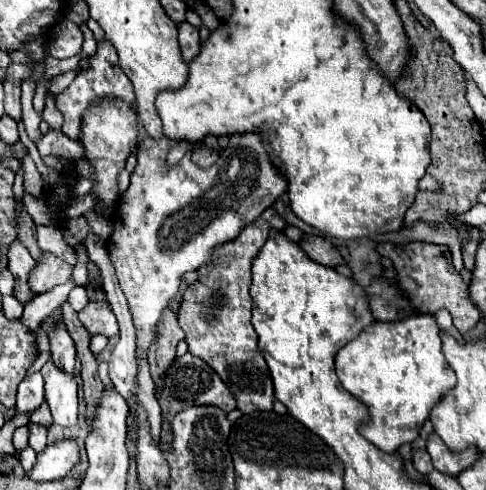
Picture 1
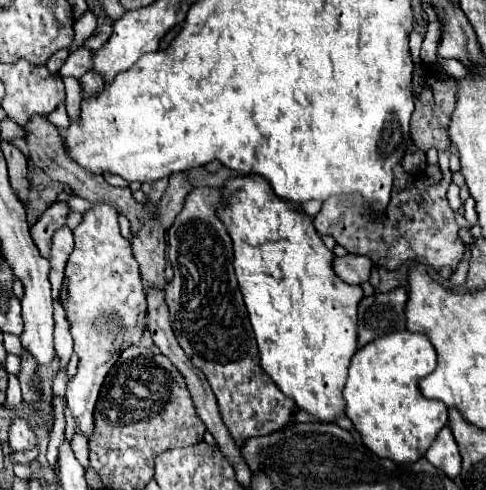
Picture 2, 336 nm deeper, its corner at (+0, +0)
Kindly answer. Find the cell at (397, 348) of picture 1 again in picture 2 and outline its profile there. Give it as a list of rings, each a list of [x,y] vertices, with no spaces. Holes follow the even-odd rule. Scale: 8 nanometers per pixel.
[[[393,332],[369,342],[369,346],[359,348],[349,364],[349,376],[343,388],[343,398],[347,402],[347,416],[361,432],[363,442],[383,458],[391,458],[395,462],[417,462],[431,446],[433,438],[439,434],[443,426],[447,426],[447,406],[443,402],[433,402],[423,398],[419,390],[419,380],[431,374],[437,366],[437,354],[431,340],[421,332]]]

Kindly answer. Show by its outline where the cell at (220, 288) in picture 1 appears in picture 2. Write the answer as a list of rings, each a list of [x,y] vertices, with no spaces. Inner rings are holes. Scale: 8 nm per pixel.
[[[193,188],[189,192],[185,208],[167,230],[167,256],[175,278],[165,288],[165,300],[177,342],[207,376],[225,426],[241,446],[245,438],[281,430],[291,420],[295,402],[281,394],[277,384],[259,368],[253,328],[233,270],[233,242],[227,226],[217,216],[221,204],[219,188]]]

